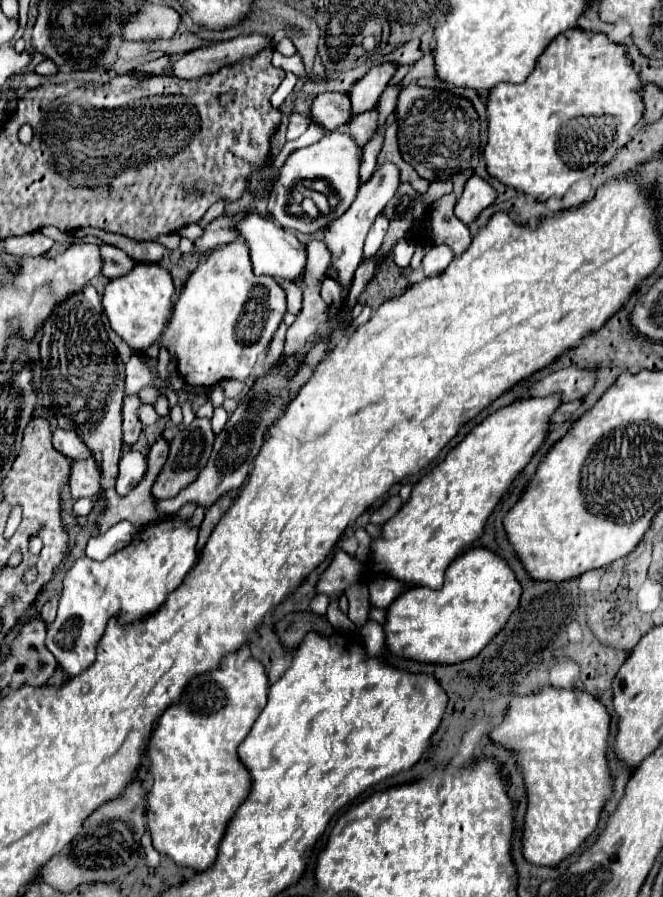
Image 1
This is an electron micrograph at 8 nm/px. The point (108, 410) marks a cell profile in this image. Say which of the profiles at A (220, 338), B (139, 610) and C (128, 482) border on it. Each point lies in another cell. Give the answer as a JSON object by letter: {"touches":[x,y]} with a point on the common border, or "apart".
{"A":"apart","B":{"touches":[151,524]},"C":{"touches":[116,473]}}

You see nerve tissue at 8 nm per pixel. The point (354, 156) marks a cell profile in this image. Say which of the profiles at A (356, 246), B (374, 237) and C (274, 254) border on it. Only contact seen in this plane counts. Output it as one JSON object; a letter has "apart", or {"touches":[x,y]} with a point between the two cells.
{"A":{"touches":[354,198]},"B":"apart","C":{"touches":[282,225]}}

